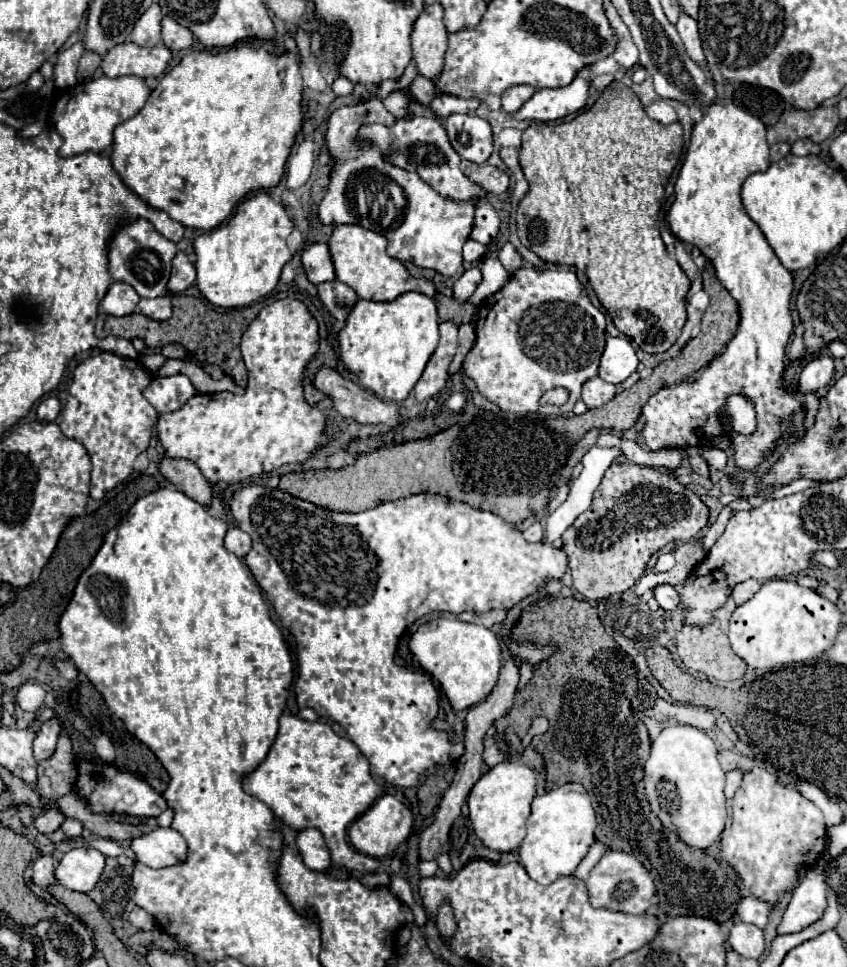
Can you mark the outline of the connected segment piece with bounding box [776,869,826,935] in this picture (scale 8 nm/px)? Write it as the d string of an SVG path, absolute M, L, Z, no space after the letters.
M812 869L806 873L804 881L792 895L784 917L776 929L778 935L798 933L818 921L826 909L826 877L824 873Z

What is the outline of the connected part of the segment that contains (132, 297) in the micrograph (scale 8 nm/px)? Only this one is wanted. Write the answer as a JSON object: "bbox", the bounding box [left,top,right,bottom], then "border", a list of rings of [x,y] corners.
{"bbox":[102,283,140,315],"border":[[[112,283],[106,297],[102,299],[102,309],[106,315],[130,315],[136,309],[138,301],[140,297],[130,285]]]}

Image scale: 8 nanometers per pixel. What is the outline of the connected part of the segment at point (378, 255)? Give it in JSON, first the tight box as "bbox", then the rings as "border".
{"bbox":[328,225,438,301],"border":[[[336,225],[330,239],[328,239],[330,255],[336,269],[336,279],[350,285],[360,299],[370,301],[392,301],[406,291],[420,291],[428,297],[436,297],[438,285],[434,281],[410,277],[406,267],[386,255],[386,239],[376,231],[368,231],[360,225]]]}

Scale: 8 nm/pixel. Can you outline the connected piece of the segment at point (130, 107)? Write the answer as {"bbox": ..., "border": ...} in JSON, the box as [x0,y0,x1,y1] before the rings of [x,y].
{"bbox":[52,75,152,157],"border":[[[134,75],[116,77],[116,79],[98,77],[92,79],[90,83],[78,83],[76,87],[70,89],[70,93],[66,91],[56,101],[52,111],[52,123],[64,139],[64,145],[60,147],[60,155],[74,157],[86,151],[100,153],[106,147],[110,147],[114,141],[114,129],[120,123],[132,119],[132,115],[136,115],[136,111],[144,107],[150,91],[152,89],[146,85],[146,81]]]}

